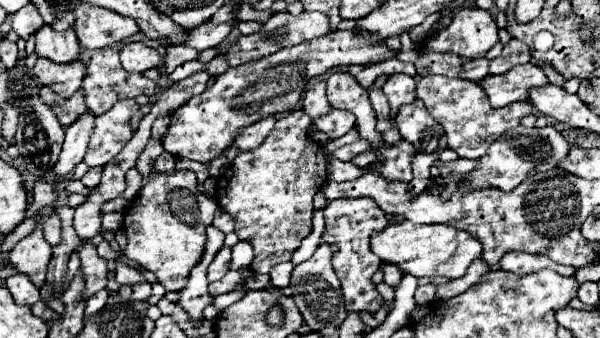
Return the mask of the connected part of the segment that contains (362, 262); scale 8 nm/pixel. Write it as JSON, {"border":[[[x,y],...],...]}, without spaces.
{"border":[[[339,198],[331,200],[325,206],[325,234],[321,242],[331,242],[333,244],[333,268],[337,272],[337,278],[341,280],[343,286],[343,298],[345,298],[345,308],[349,312],[375,312],[381,304],[381,296],[375,290],[375,284],[371,282],[371,276],[377,272],[381,266],[379,258],[371,252],[369,248],[369,236],[377,230],[383,230],[387,226],[385,212],[375,204],[371,198]]]}

